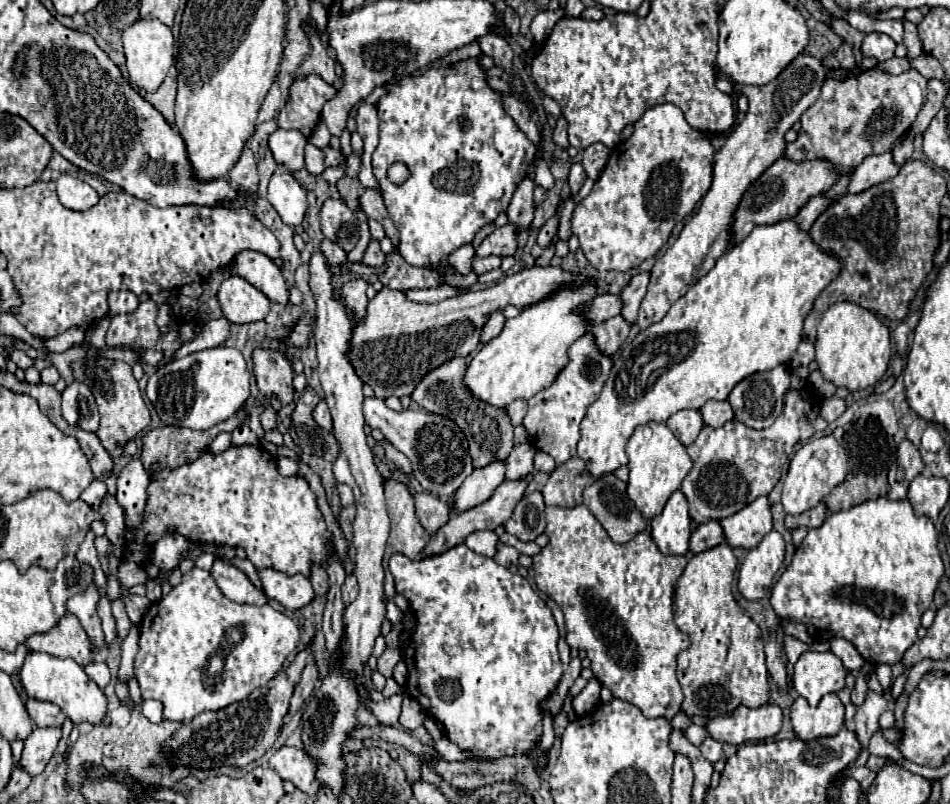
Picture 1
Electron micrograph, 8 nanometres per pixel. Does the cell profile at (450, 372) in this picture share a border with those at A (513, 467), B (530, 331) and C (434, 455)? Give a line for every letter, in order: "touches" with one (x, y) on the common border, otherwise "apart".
A: touches (509, 454)
B: touches (475, 396)
C: touches (460, 430)

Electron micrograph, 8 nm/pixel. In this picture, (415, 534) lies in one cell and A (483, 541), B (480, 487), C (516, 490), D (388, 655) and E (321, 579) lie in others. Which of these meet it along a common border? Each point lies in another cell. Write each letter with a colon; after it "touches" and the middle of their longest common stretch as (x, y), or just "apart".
A: apart
B: apart
C: touches (425, 546)
D: apart
E: apart

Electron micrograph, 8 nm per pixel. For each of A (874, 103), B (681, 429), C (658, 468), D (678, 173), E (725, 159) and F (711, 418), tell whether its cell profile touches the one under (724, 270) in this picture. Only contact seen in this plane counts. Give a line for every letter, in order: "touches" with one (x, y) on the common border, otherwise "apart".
A: apart
B: touches (680, 410)
C: touches (633, 432)
D: apart
E: touches (686, 291)
F: touches (709, 400)

